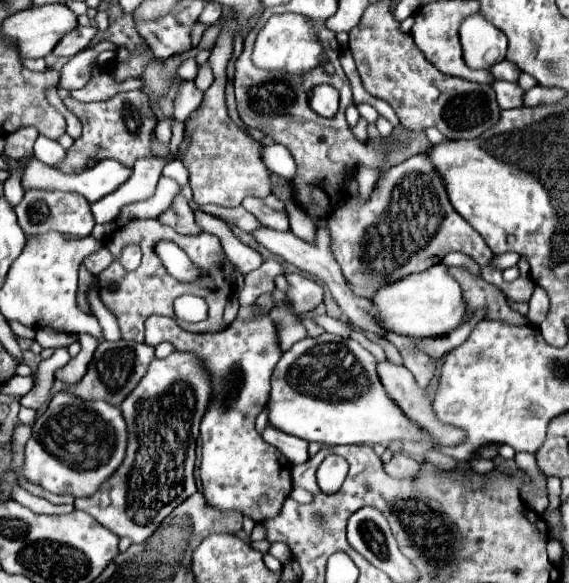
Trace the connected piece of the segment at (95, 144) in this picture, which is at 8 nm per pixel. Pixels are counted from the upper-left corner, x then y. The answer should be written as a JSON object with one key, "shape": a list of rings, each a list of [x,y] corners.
{"shape":[[[133,91],[129,93],[117,93],[115,97],[107,101],[95,101],[95,103],[79,103],[71,97],[63,101],[71,113],[77,115],[77,119],[83,125],[83,135],[73,143],[73,147],[67,151],[65,161],[59,165],[65,173],[79,173],[87,159],[93,157],[97,161],[101,159],[117,159],[129,167],[139,157],[151,155],[151,131],[155,129],[155,115],[151,111],[151,105],[147,103],[147,97],[139,93],[133,97]]]}

